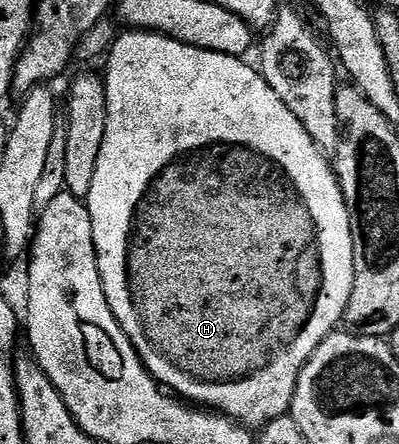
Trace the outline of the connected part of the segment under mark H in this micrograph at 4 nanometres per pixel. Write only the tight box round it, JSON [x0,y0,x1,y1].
[84,30,354,428]

